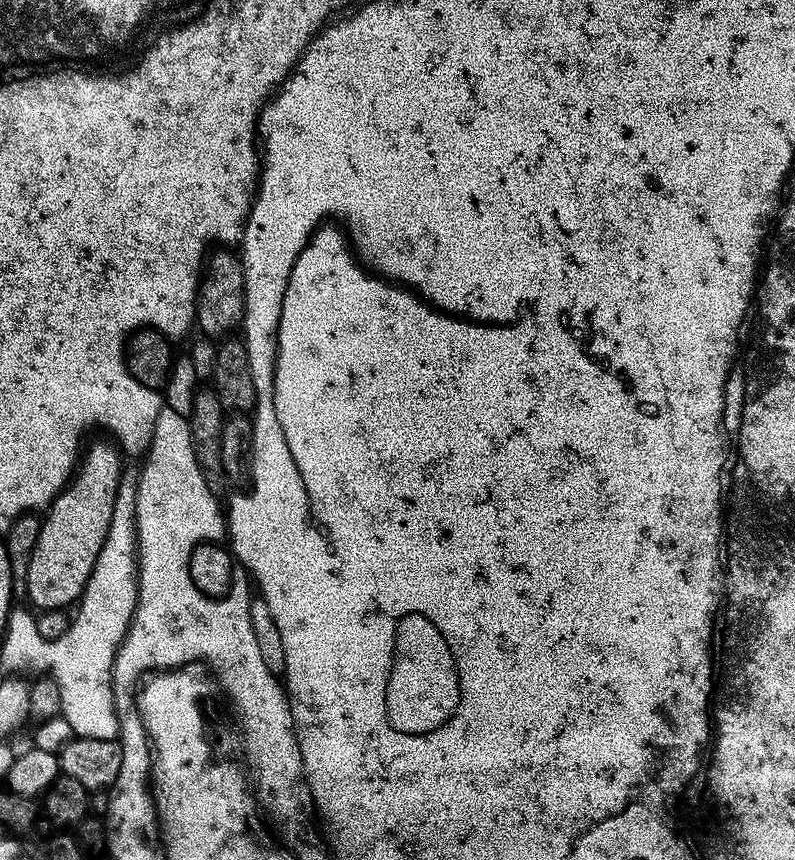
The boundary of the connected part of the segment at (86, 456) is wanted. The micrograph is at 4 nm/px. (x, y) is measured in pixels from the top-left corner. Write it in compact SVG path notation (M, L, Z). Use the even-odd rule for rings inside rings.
M96 440L89 448L87 445L83 449L82 459L72 479L69 480L67 488L53 498L52 503L43 513L38 542L35 543L30 556L27 593L27 599L33 600L40 610L64 610L79 601L85 586L88 585L90 574L98 562L98 554L102 554L102 542L106 542L106 534L113 531L112 515L116 512L116 495L120 492L122 452L115 443L105 440Z

